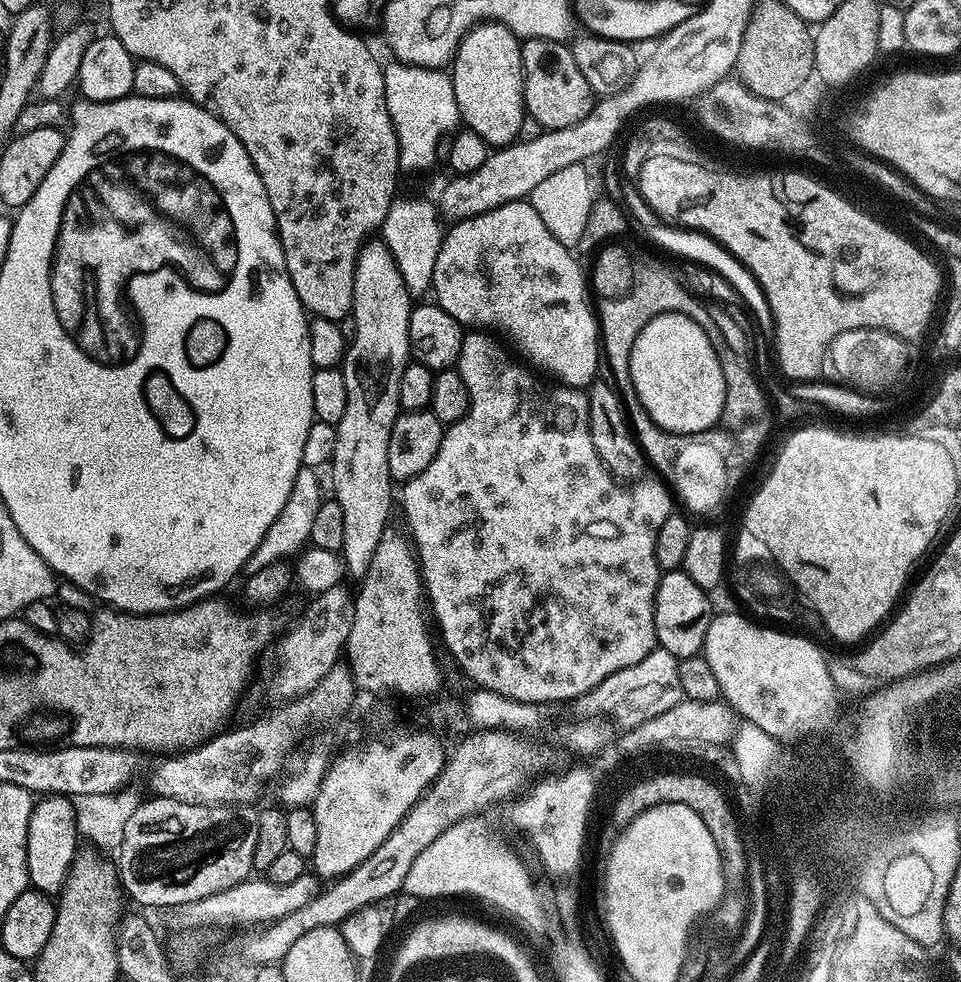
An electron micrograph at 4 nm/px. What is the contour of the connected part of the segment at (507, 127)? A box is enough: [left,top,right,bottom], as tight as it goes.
[450,22,526,146]

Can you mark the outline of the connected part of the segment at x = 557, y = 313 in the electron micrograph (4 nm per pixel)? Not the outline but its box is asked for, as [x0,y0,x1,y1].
[431,199,602,389]

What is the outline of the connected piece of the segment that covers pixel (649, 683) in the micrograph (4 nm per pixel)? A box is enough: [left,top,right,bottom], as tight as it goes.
[586,646,685,729]

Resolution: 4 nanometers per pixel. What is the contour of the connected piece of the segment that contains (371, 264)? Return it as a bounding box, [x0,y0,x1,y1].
[330,238,414,578]

